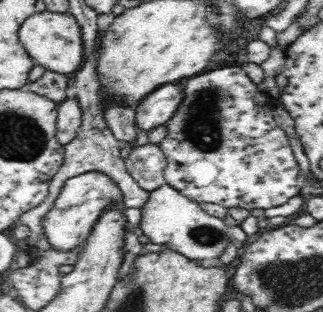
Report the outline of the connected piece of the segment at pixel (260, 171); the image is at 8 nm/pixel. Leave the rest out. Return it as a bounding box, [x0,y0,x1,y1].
[159,66,306,209]

